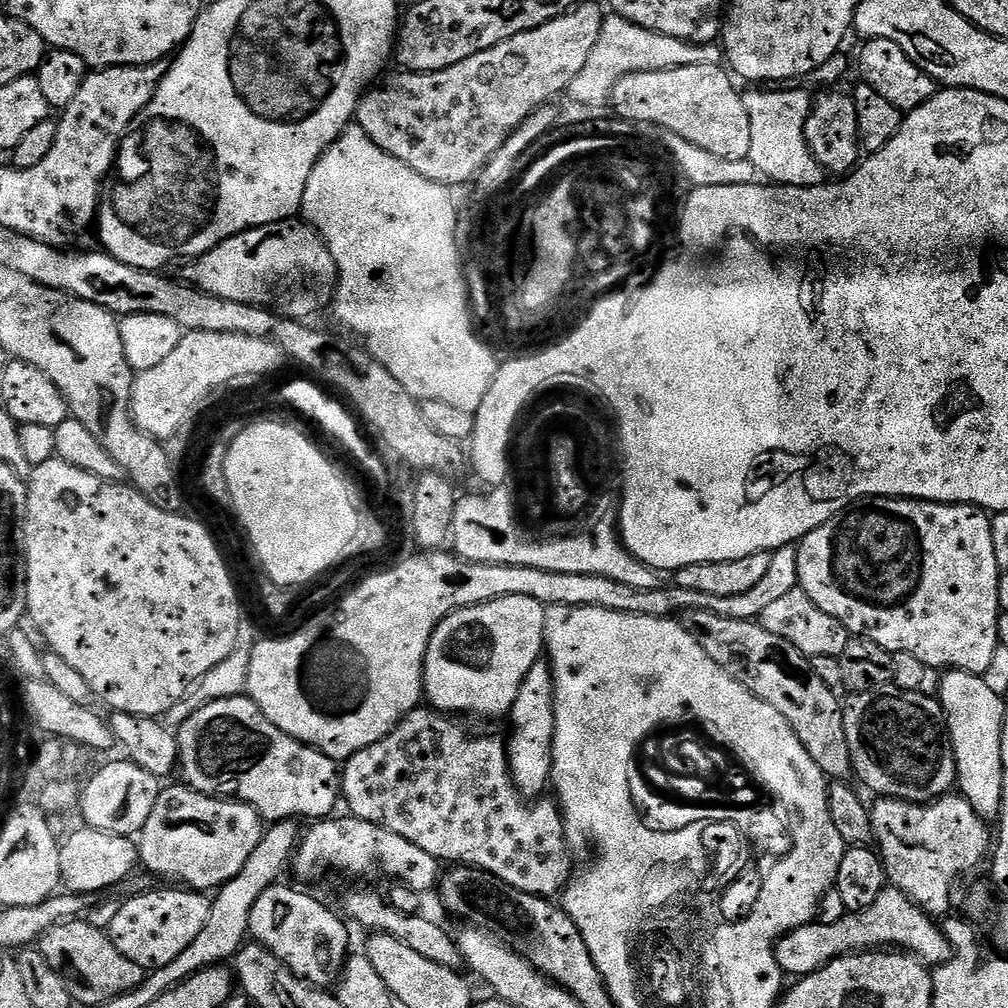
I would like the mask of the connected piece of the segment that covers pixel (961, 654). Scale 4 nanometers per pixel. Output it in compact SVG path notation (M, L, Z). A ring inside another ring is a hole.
M899 496L861 498L822 526L806 533L804 539L799 541L798 547L799 588L806 594L810 594L814 604L826 610L830 618L838 618L838 622L842 622L842 626L846 626L846 630L853 637L873 640L875 644L893 654L905 652L906 655L913 656L918 663L925 664L928 668L959 670L975 676L983 676L986 670L990 670L990 662L994 662L994 654L1001 648L998 622L1002 611L1000 606L1002 556L996 551L992 533L992 516L984 509L973 504L935 504L929 500L909 500Z

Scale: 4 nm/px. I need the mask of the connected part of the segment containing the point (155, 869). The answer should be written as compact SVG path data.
M179 786L180 788L165 787L160 793L158 802L154 806L154 814L150 814L146 826L140 831L138 837L138 860L141 865L144 864L156 876L165 876L168 882L179 882L181 885L187 886L192 890L219 890L226 882L233 880L240 873L242 866L246 866L246 858L250 858L250 854L254 854L254 850L258 846L258 842L263 838L266 831L265 821L261 820L255 808L251 808L249 804L242 804L232 798L217 798L211 794L196 792L193 788L187 786Z

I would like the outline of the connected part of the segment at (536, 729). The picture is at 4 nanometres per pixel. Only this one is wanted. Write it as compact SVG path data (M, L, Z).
M540 659L530 666L530 674L514 698L510 713L512 737L507 737L508 768L512 771L512 780L521 796L540 798L545 795L544 787L549 787L552 778L552 749L556 738L556 715L552 707L556 701L556 685L552 683L552 665L547 659Z

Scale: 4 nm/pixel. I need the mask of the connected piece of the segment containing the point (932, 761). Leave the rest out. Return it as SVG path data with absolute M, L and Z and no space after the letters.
M897 686L880 690L871 697L860 721L848 730L853 771L880 798L931 804L957 787L956 752L948 735L944 707L935 695L903 692Z

